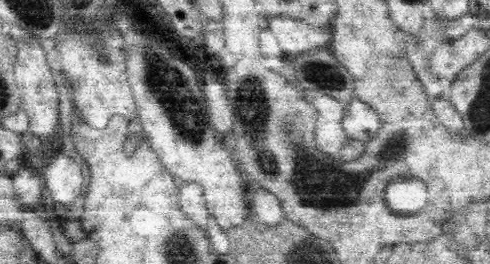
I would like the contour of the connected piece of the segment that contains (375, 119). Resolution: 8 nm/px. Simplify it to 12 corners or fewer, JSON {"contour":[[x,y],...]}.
{"contour":[[360,99],[346,105],[352,139],[368,142],[382,126],[378,112]]}

